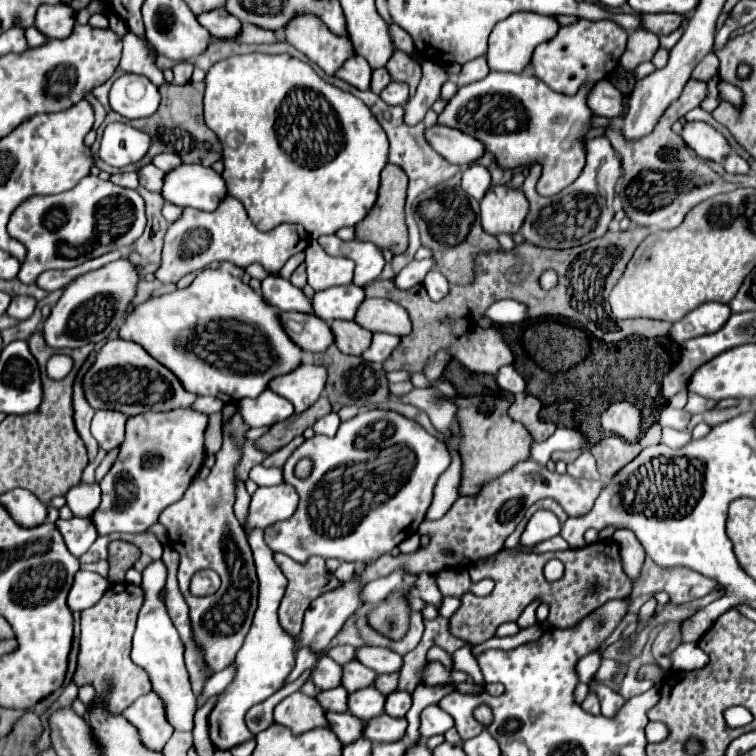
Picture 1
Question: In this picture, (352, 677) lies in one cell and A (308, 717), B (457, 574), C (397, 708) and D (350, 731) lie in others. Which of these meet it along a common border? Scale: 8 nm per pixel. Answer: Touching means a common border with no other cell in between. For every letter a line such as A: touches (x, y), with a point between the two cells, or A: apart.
A: apart
B: apart
C: apart
D: apart

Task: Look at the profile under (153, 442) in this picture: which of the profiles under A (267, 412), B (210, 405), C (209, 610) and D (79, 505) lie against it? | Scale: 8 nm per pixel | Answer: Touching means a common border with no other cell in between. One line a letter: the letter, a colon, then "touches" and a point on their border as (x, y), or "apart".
A: apart
B: touches (200, 411)
C: touches (176, 500)
D: touches (100, 501)

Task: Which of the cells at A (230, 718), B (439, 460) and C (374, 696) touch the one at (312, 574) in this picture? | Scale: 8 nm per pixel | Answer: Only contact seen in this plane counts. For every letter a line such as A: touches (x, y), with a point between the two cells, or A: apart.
A: touches (282, 573)
B: touches (288, 556)
C: apart

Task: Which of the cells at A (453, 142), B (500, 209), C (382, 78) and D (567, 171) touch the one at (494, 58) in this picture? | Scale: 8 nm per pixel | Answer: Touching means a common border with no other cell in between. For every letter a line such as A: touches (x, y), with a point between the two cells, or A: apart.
A: apart
B: apart
C: apart
D: touches (502, 71)

